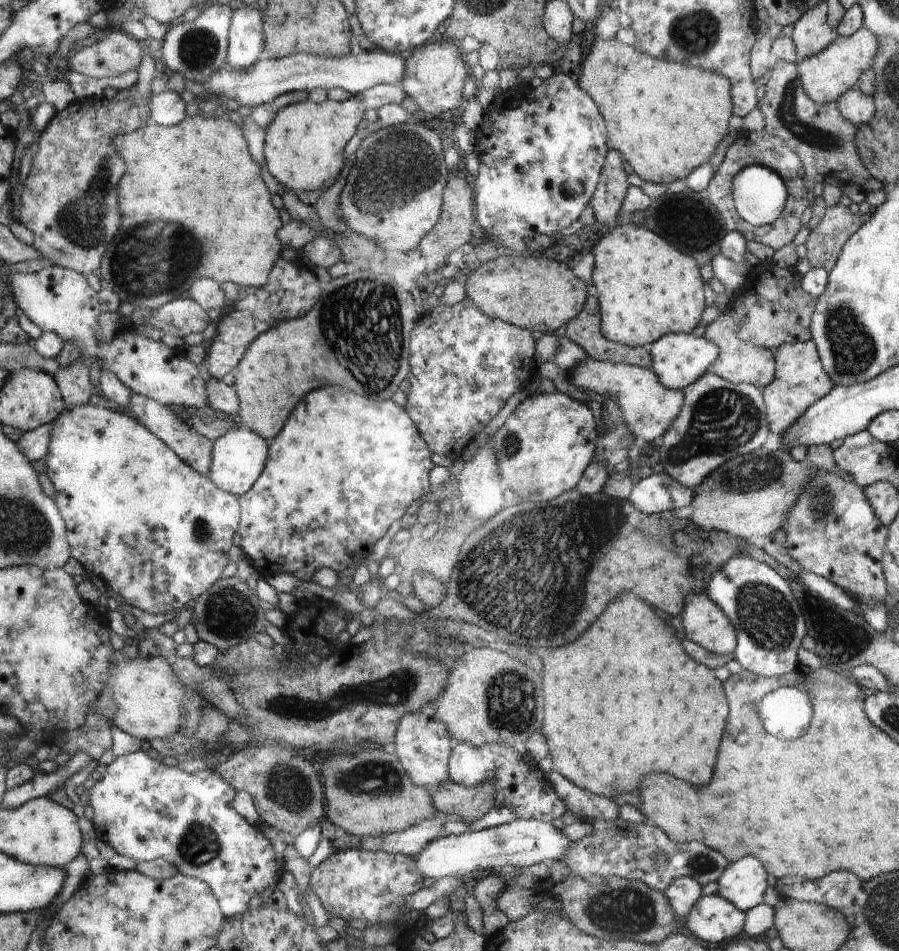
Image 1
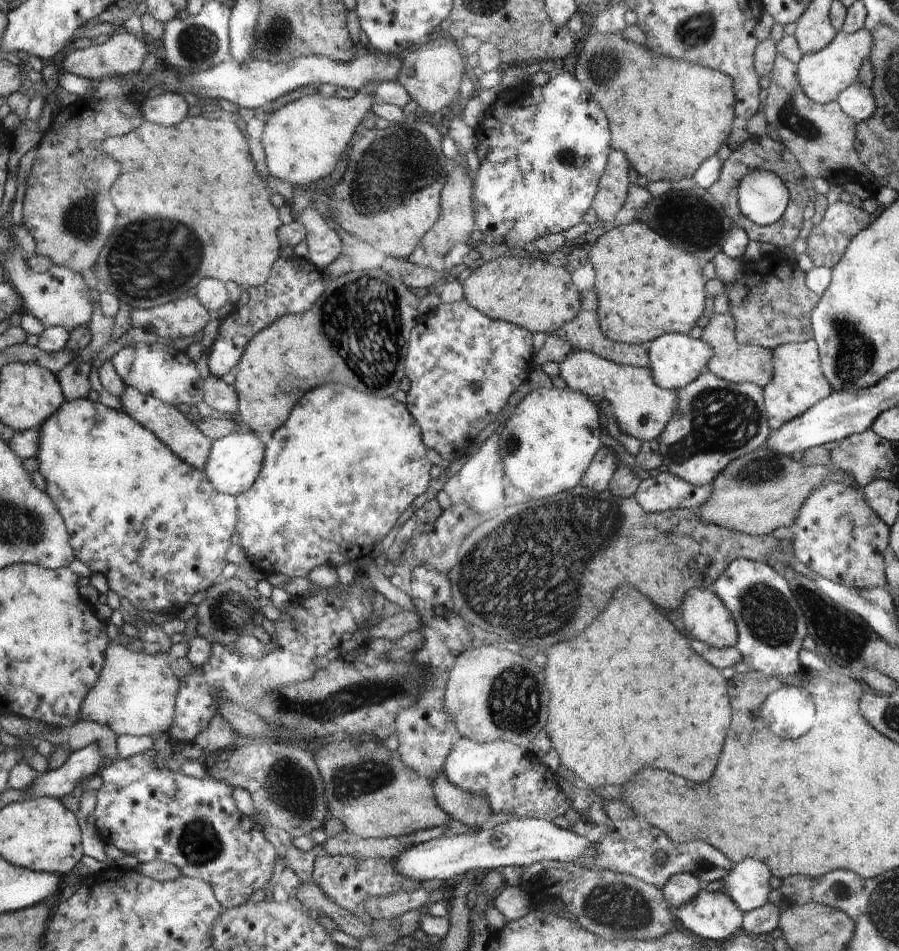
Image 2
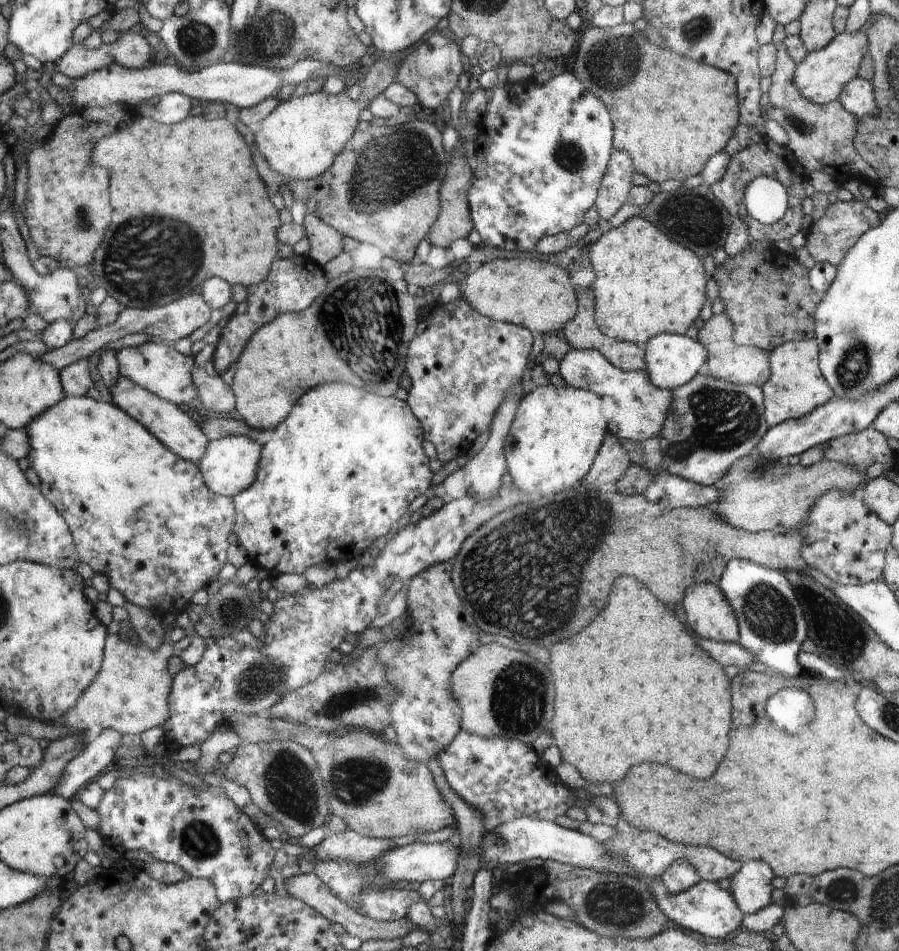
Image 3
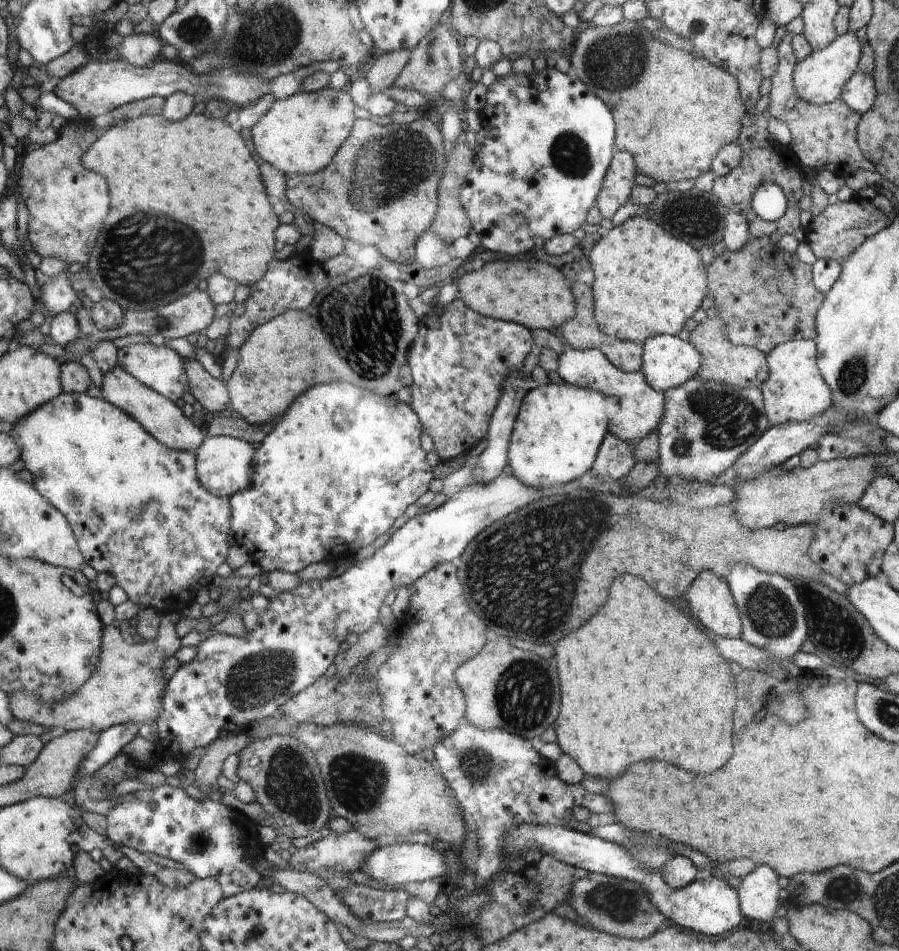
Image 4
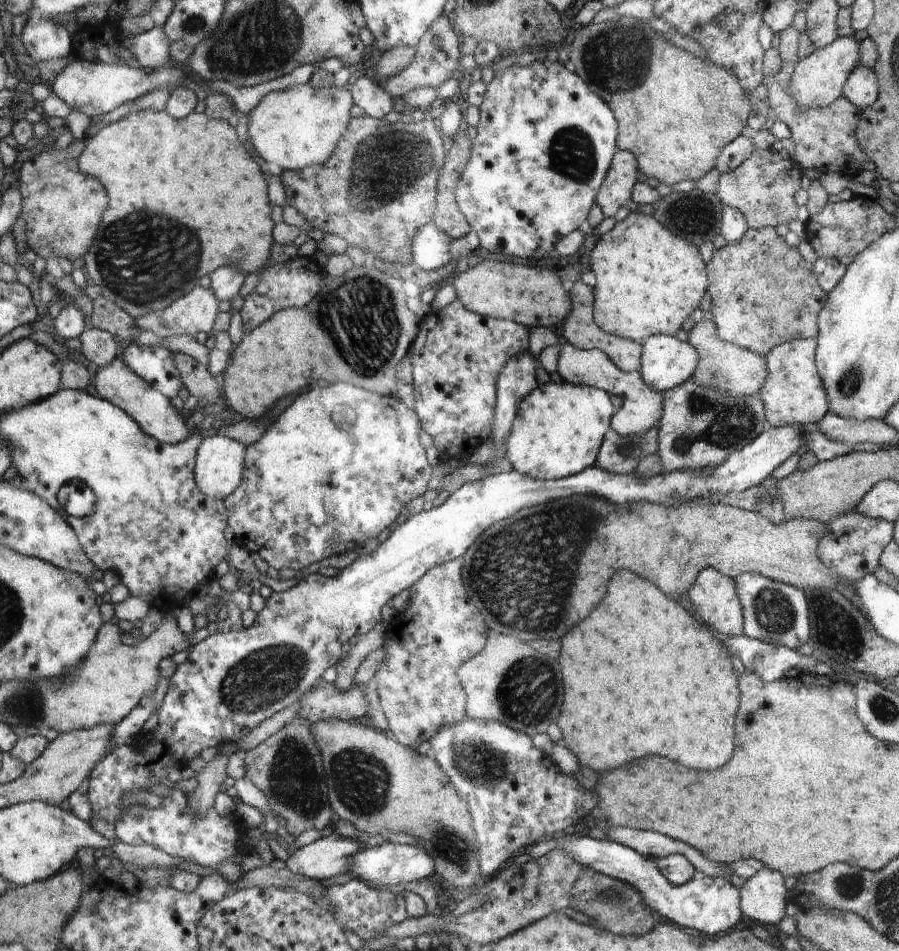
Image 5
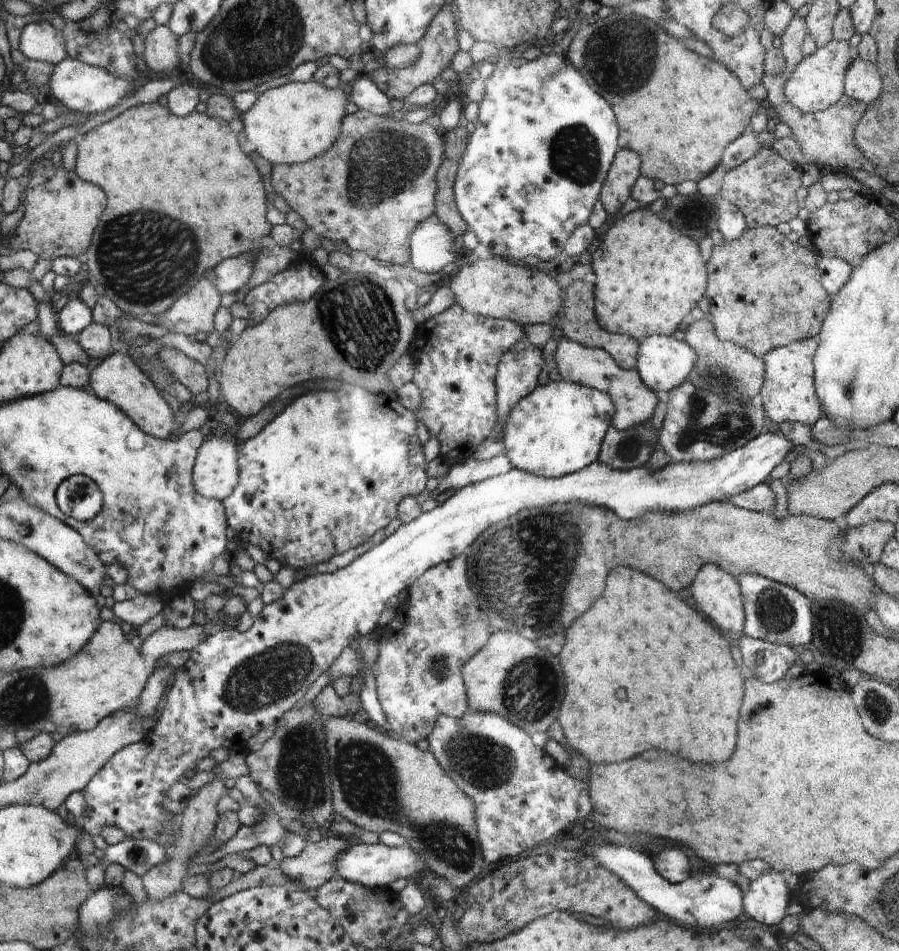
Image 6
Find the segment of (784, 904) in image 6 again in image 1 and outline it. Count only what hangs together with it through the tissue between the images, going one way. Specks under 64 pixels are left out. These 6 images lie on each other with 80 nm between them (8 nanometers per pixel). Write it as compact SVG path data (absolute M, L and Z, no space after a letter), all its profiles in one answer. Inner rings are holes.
M752 856L732 862L732 866L729 864L716 882L718 882L716 894L744 911L750 911L762 905L764 890L768 888L766 870Z

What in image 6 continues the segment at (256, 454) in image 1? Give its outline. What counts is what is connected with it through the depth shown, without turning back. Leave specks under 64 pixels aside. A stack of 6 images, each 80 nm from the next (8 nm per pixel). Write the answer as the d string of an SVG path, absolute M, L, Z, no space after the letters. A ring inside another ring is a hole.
M212 438L198 450L193 484L203 497L223 501L236 486L239 471L237 441L226 439Z

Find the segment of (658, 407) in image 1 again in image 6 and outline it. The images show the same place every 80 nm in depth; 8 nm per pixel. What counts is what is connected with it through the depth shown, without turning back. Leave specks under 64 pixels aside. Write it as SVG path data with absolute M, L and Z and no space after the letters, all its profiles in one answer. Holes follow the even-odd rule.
M565 336L557 346L555 363L564 381L595 388L611 396L616 405L613 422L617 429L623 431L651 421L654 408L659 402L656 392L644 384L636 369L620 368L607 350L587 347Z

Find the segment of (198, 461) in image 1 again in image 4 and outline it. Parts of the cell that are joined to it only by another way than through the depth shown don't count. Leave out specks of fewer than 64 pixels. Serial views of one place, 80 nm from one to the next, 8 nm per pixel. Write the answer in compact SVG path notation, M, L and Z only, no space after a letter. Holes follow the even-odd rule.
M116 365L112 370L103 374L100 387L103 399L111 401L113 405L123 409L125 413L135 418L160 444L168 448L181 451L198 451L204 443L205 437L202 432L182 414L182 410L170 402L170 398L156 392L148 385L136 380L126 369Z

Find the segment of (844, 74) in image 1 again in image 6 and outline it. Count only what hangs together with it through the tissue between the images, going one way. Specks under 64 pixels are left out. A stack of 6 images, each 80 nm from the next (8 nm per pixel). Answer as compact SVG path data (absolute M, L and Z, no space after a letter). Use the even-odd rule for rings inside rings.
M835 38L823 47L817 48L814 54L804 57L795 68L795 72L787 80L785 96L804 113L826 110L836 104L844 94L844 72L852 66L849 41L837 41Z

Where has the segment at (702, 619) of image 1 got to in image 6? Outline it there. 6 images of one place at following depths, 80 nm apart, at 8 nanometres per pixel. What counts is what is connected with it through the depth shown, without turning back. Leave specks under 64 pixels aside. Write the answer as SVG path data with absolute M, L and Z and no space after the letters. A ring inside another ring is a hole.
M708 563L692 584L692 598L698 608L720 628L728 632L743 632L746 624L746 605L738 578L717 564Z

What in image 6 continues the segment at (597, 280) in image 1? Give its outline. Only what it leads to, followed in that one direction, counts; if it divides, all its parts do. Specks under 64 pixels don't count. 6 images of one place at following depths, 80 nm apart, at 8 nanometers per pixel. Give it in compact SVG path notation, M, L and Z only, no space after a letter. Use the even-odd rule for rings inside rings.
M649 208L638 209L619 217L602 236L602 244L593 252L591 265L597 276L596 280L596 316L608 332L628 335L641 341L650 334L671 336L680 326L682 318L698 306L706 288L706 267L698 241L676 229L671 221L666 220Z

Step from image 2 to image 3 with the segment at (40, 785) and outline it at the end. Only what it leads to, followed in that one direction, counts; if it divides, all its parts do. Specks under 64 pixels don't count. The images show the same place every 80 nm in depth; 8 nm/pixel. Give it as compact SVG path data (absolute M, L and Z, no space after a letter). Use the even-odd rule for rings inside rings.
M103 730L68 764L54 793L69 800L77 796L98 774L102 774L110 766L112 760L115 760L115 752L123 745L122 737L123 734L117 730Z

